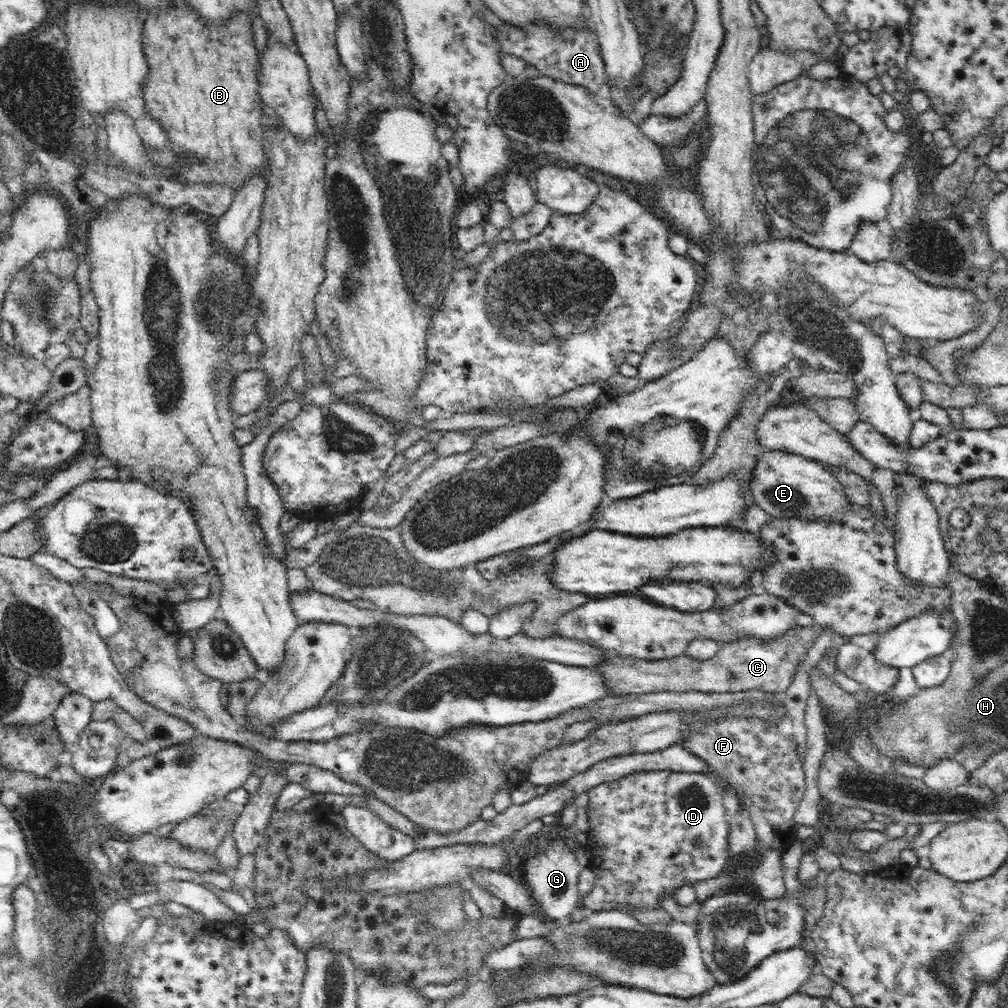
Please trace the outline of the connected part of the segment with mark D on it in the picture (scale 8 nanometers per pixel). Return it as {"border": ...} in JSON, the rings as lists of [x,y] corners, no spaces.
{"border":[[[640,771],[587,790],[588,808],[584,809],[589,824],[588,847],[592,851],[588,866],[595,874],[592,888],[581,896],[580,907],[594,910],[623,908],[631,912],[660,909],[668,898],[674,898],[682,886],[718,878],[728,871],[730,853],[726,809],[716,779],[706,774],[672,771]]]}

